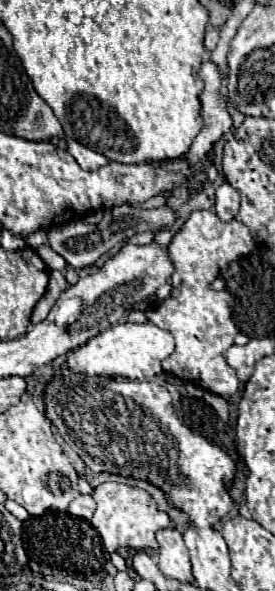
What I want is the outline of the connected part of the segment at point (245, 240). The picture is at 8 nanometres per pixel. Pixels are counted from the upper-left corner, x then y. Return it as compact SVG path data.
M194 211L178 235L168 245L168 259L174 265L170 277L172 293L158 303L156 309L144 311L148 323L166 329L176 339L176 351L164 359L162 367L184 381L200 381L206 391L220 397L230 397L240 383L232 367L224 359L224 351L234 343L238 333L232 321L232 295L226 291L212 291L210 283L218 277L230 261L240 259L256 247L248 227L240 221L224 223L214 211Z

